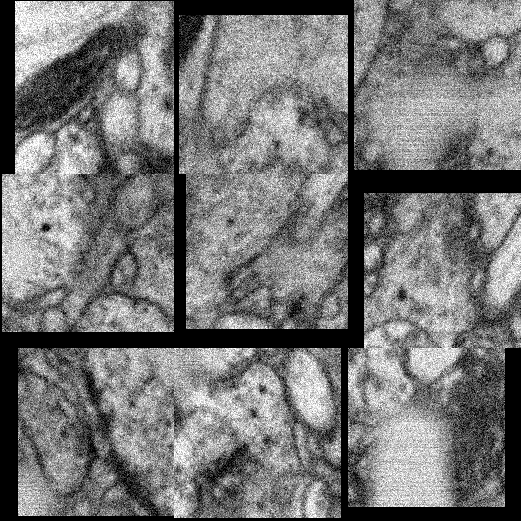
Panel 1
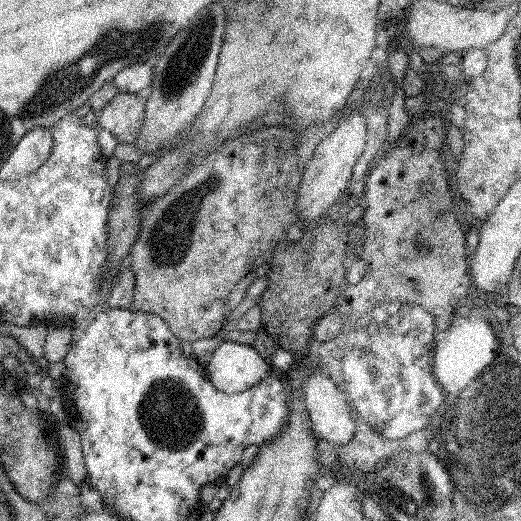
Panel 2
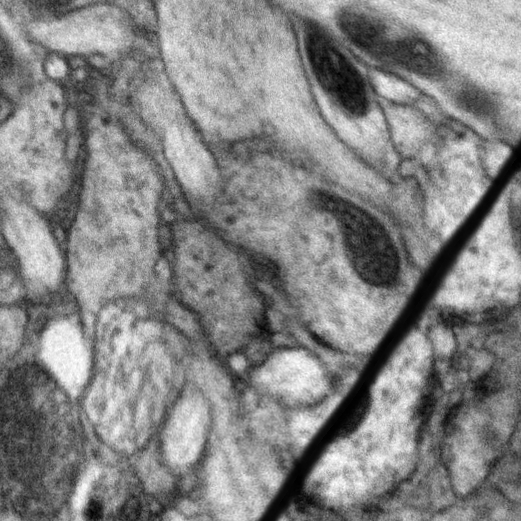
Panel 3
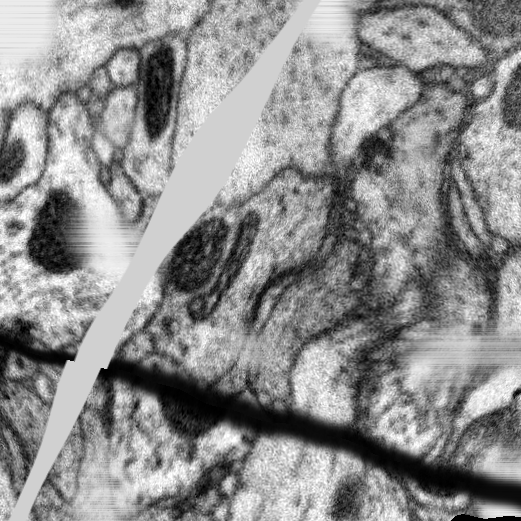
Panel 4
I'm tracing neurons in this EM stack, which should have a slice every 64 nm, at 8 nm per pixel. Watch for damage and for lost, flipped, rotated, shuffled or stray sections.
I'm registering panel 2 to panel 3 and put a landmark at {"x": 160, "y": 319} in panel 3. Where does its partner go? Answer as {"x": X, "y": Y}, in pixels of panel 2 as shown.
{"x": 358, "y": 325}

